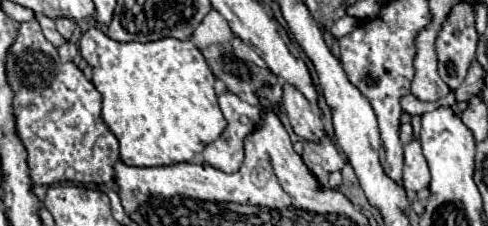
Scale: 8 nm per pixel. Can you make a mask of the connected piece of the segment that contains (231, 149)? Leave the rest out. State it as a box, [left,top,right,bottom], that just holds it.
[203,93,261,173]

